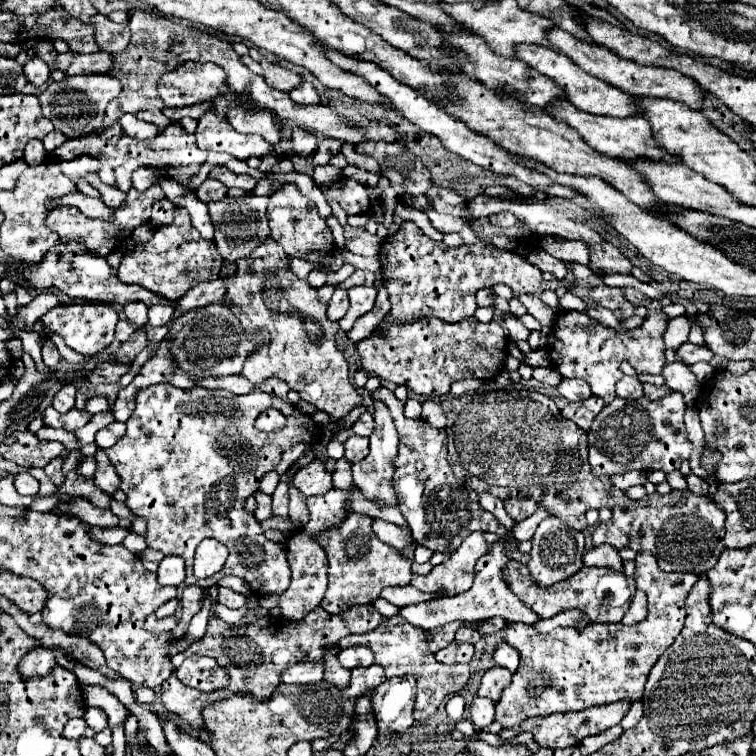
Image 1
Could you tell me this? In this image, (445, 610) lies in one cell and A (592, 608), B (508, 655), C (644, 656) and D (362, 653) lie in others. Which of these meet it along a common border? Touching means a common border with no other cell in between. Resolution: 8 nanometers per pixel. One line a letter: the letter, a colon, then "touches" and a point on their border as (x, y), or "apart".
A: touches (515, 594)
B: apart
C: touches (520, 622)
D: apart

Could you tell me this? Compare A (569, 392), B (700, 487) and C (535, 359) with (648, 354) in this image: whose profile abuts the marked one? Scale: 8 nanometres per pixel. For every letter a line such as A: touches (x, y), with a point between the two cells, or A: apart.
A: touches (581, 379)
B: apart
C: touches (548, 356)

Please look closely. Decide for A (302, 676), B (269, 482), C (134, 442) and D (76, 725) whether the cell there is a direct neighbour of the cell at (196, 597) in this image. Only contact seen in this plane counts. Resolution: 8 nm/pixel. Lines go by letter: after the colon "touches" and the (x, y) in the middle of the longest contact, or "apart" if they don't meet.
A: apart
B: apart
C: touches (196, 585)
D: apart

